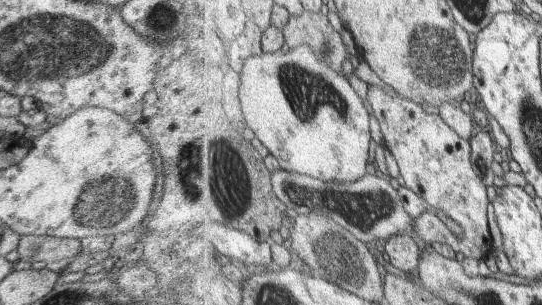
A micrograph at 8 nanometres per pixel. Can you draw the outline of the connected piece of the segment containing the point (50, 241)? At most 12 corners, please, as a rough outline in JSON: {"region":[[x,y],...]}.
{"region":[[23,234],[19,260],[41,267],[76,256],[77,238]]}

